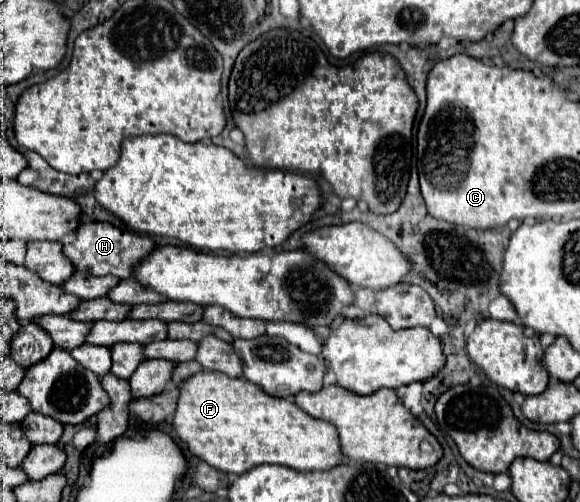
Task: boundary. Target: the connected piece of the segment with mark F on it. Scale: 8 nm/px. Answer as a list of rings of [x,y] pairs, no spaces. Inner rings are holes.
[[[199,372],[195,376],[191,376],[183,386],[179,386],[181,390],[181,396],[179,396],[179,402],[177,402],[177,412],[175,412],[175,418],[173,418],[173,428],[175,432],[179,434],[181,440],[185,440],[189,444],[189,450],[199,456],[201,460],[205,460],[207,464],[211,464],[213,468],[217,470],[223,470],[223,472],[229,472],[229,474],[243,474],[255,466],[261,466],[261,464],[281,464],[281,466],[289,466],[289,468],[295,468],[295,470],[329,470],[333,466],[339,466],[341,464],[341,444],[339,444],[339,434],[337,434],[337,428],[331,424],[331,422],[325,422],[325,420],[319,420],[319,418],[313,418],[309,414],[305,414],[295,402],[287,400],[287,398],[275,398],[275,396],[269,396],[261,386],[257,384],[251,384],[249,380],[245,378],[229,378],[225,376],[223,372]]]

